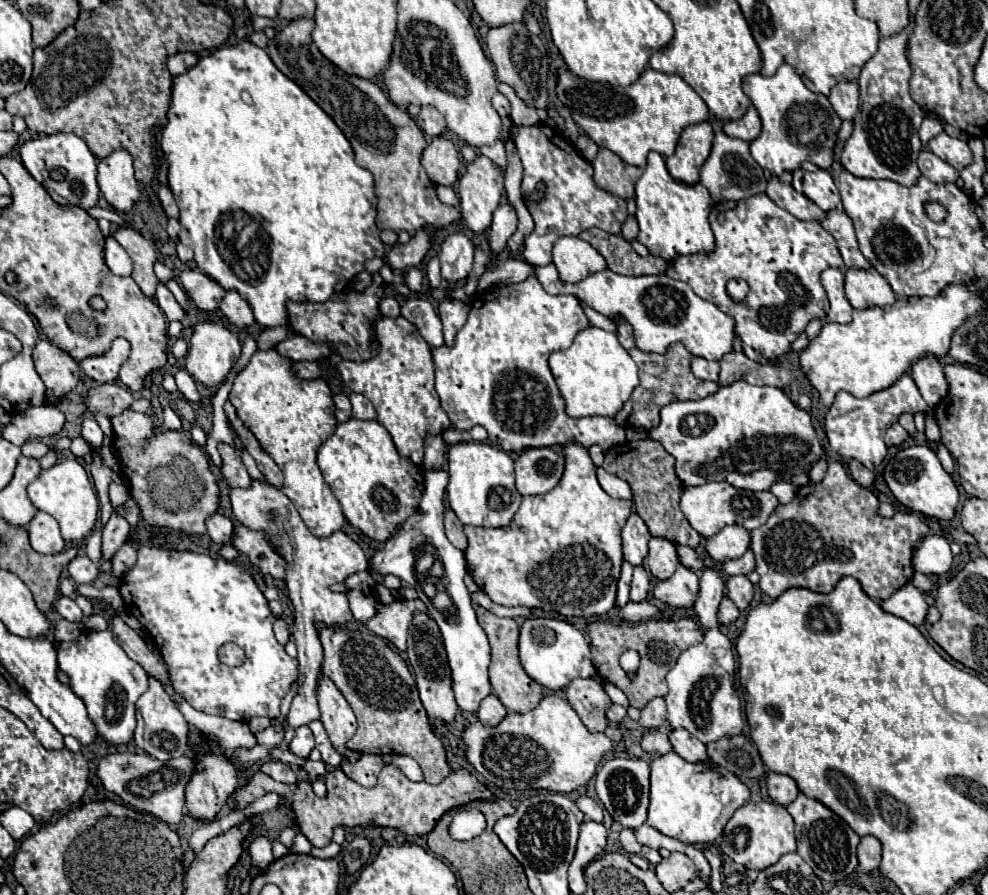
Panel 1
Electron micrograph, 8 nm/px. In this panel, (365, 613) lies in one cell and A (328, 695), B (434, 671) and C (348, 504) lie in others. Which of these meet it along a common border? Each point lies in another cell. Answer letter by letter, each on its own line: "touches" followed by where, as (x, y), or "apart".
A: apart
B: apart
C: apart

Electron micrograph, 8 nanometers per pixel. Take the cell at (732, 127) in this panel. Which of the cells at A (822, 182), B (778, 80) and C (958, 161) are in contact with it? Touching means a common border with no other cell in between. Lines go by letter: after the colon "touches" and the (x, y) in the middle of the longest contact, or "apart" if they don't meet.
A: apart
B: touches (760, 122)
C: apart

